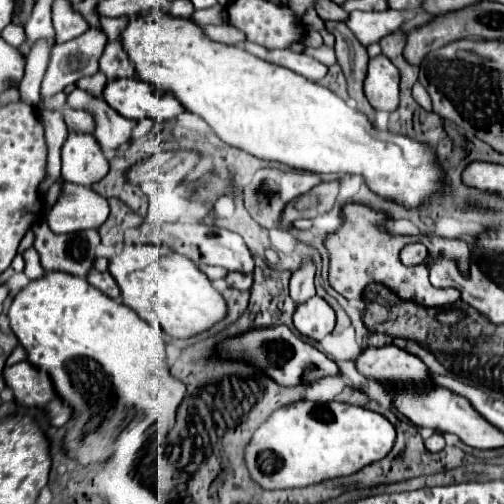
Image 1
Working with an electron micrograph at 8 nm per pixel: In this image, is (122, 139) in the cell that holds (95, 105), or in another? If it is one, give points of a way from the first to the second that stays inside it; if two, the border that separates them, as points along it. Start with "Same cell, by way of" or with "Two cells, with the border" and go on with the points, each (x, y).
Same cell, by way of (111, 141)

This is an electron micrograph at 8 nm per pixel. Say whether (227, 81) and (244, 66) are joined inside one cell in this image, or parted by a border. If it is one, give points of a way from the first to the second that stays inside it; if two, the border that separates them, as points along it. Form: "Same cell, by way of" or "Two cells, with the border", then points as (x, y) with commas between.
Same cell, by way of (236, 71)

